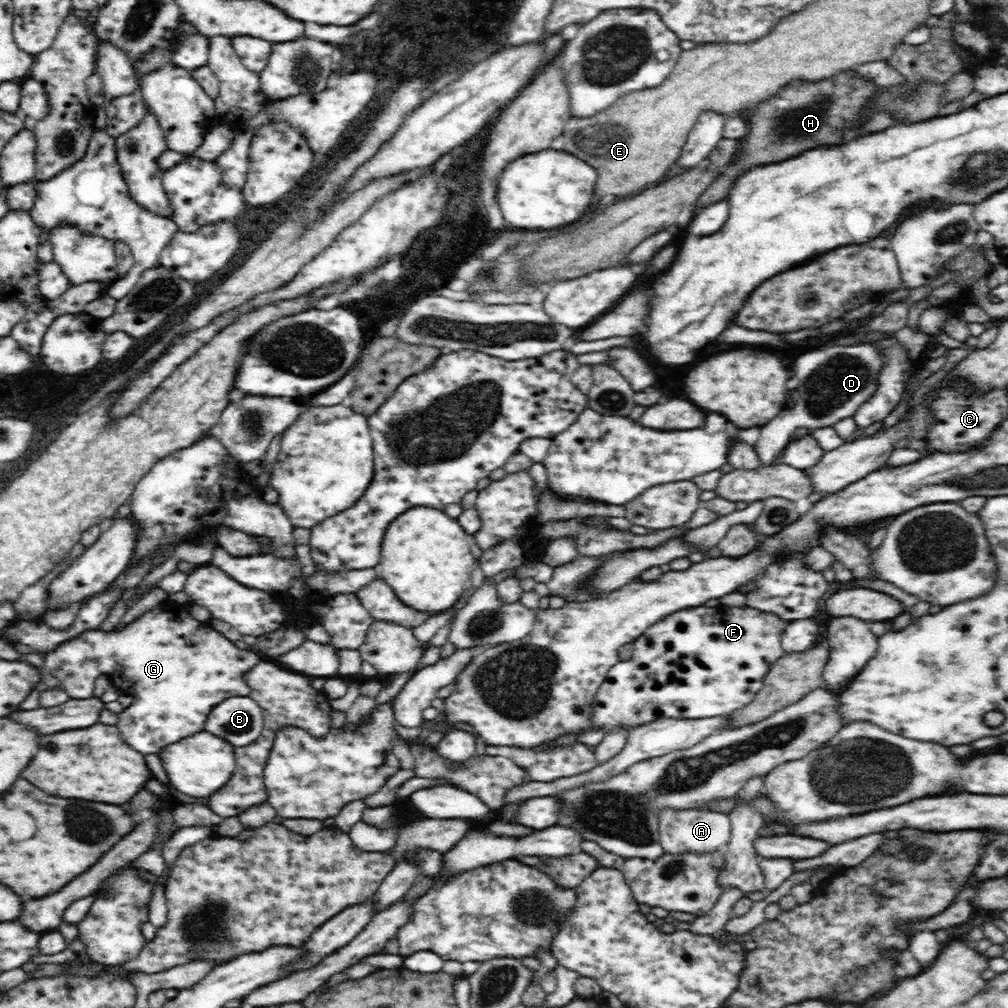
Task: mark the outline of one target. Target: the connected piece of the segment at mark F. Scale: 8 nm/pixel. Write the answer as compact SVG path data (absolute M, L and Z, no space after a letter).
M721 602L714 607L702 605L673 612L646 628L634 640L632 658L611 665L607 678L596 692L594 712L589 717L590 727L566 734L585 734L591 730L606 734L618 729L630 732L637 726L665 718L726 717L754 701L771 666L786 655L781 644L786 624L786 620L778 619L772 613L748 606L729 607Z

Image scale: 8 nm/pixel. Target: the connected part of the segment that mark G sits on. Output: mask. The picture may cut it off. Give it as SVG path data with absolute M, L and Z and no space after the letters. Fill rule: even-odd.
M170 599L155 604L120 630L86 631L78 638L58 646L44 658L46 668L62 682L70 698L90 698L94 692L94 680L102 674L108 676L121 692L132 696L134 704L120 714L118 728L122 738L142 754L158 752L162 746L190 736L192 728L194 734L202 732L208 714L222 700L232 696L249 696L250 687L242 676L254 668L258 660L258 654L240 650L210 623L194 619L189 613L188 604L173 603Z

